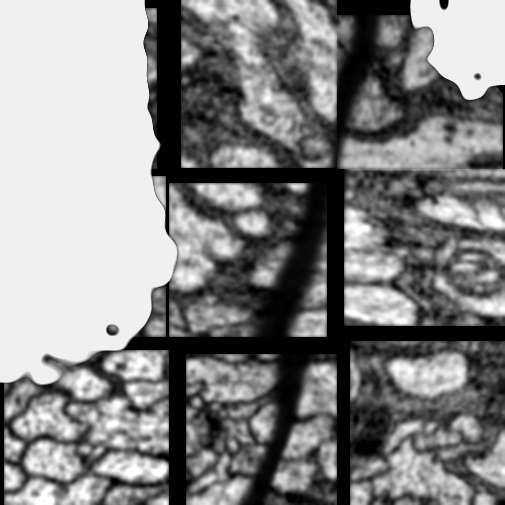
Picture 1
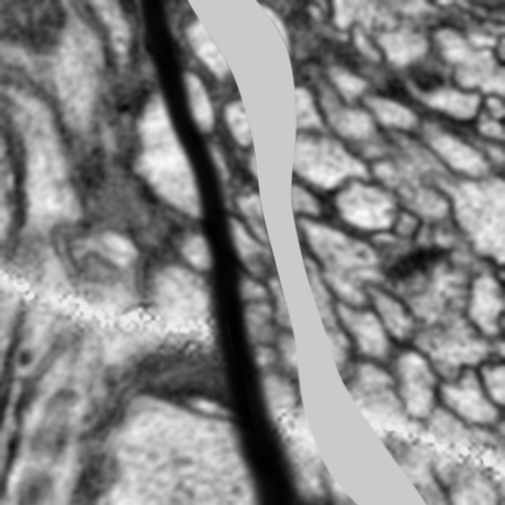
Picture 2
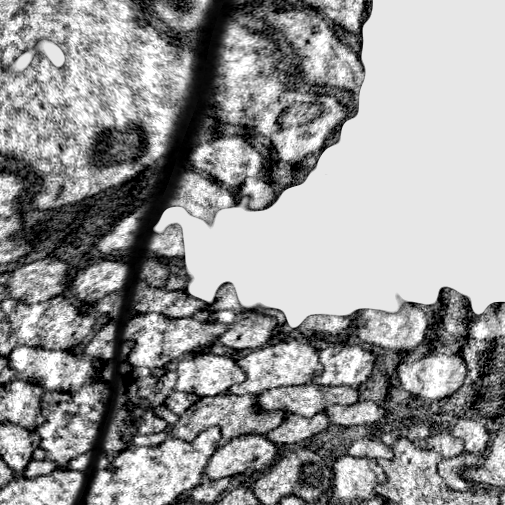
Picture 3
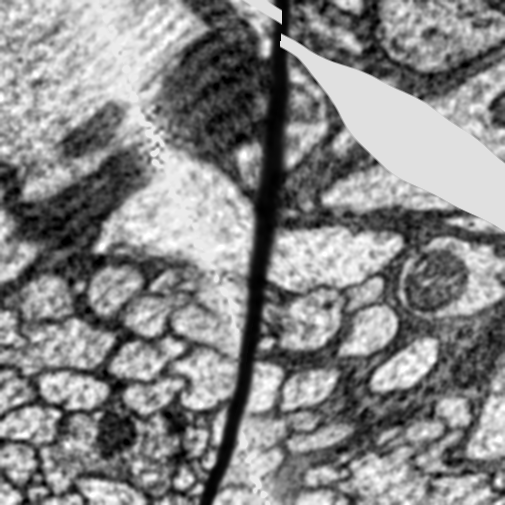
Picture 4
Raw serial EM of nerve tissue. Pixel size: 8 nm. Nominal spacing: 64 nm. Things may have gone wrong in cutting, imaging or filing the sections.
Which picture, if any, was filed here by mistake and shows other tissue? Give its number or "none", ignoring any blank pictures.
none

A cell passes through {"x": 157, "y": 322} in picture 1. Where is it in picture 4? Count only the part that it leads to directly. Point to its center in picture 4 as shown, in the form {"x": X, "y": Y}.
{"x": 190, "y": 322}

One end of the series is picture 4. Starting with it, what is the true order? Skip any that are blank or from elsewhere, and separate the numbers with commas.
4, 3, 2, 1

